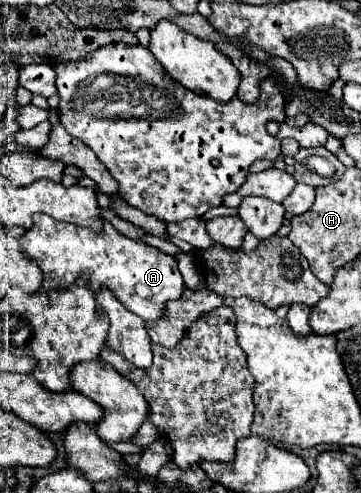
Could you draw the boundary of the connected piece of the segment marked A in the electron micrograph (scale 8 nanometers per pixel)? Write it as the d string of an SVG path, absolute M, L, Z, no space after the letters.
M49 215L35 217L35 225L25 231L19 245L31 261L43 271L43 293L63 291L75 285L75 281L87 273L89 289L97 295L103 287L111 289L115 297L143 321L159 321L167 313L167 303L183 295L183 275L177 269L177 259L151 247L143 241L135 241L119 233L105 221L101 233L89 227L57 221Z

